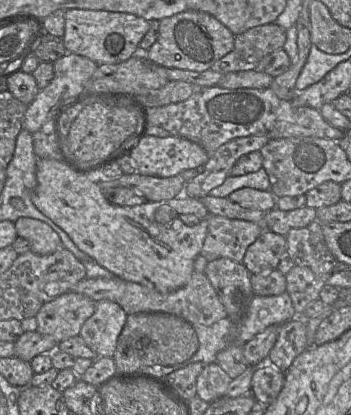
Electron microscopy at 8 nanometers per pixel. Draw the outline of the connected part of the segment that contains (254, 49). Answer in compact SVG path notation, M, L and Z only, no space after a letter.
M276 23L250 28L235 35L232 51L217 60L210 69L223 75L255 70L262 58L281 49L285 41L286 30Z

